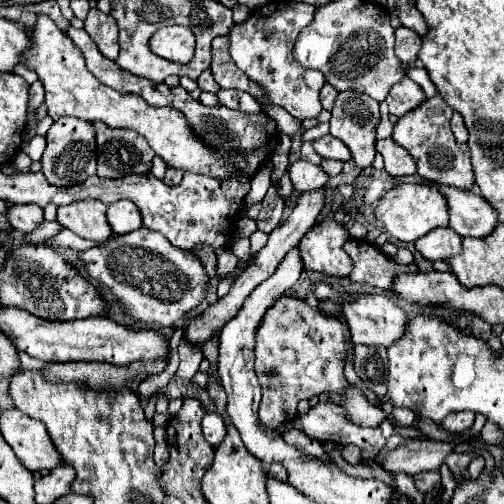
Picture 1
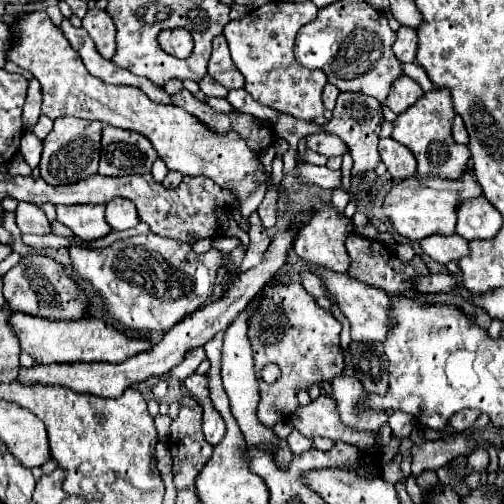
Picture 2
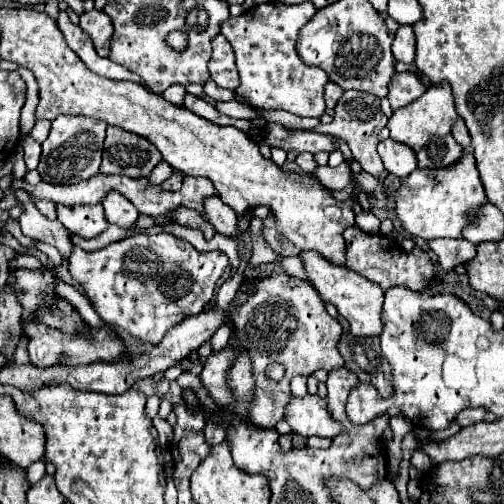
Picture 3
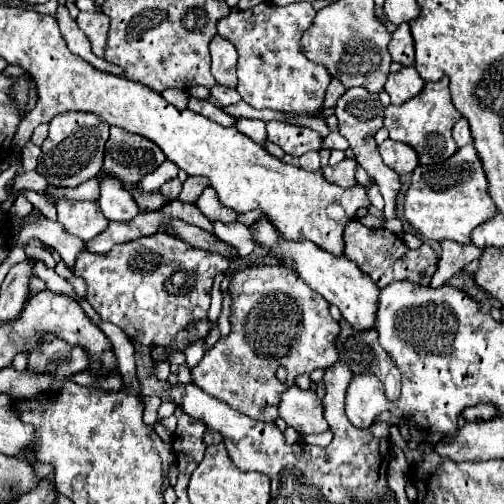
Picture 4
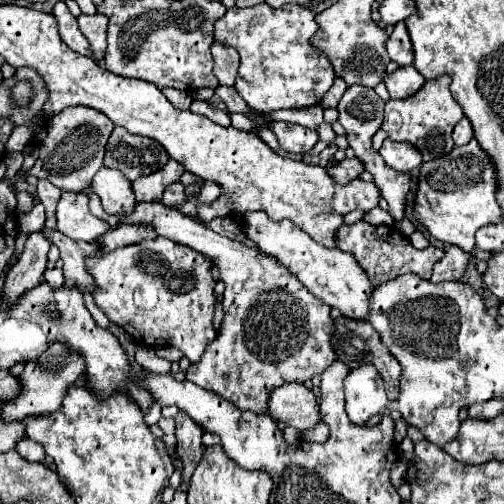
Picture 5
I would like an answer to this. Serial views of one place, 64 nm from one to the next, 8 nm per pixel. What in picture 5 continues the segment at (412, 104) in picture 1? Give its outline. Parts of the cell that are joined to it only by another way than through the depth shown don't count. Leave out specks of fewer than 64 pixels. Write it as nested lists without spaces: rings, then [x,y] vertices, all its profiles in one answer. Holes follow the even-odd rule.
[[[404,66],[396,68],[392,74],[386,74],[384,82],[390,92],[390,98],[408,98],[418,88],[422,88],[426,80],[424,76],[420,76],[420,72],[416,72],[414,66]]]

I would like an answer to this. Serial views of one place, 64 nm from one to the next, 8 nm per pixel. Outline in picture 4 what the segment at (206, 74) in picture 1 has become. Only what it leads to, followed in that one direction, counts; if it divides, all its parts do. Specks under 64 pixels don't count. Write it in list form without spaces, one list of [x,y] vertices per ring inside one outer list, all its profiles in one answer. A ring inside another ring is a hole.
[[[216,84],[216,86],[210,90],[210,94],[212,94],[212,96],[218,100],[218,104],[222,104],[222,106],[230,106],[230,104],[240,102],[240,94],[238,94],[236,90],[226,88],[226,86],[220,86],[220,84]]]

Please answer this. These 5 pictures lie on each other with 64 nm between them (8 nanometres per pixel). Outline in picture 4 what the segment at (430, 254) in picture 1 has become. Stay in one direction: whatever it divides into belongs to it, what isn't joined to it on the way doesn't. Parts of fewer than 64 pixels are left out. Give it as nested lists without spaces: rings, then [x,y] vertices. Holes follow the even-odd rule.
[[[444,240],[442,242],[442,252],[440,252],[440,260],[438,260],[438,268],[432,276],[432,282],[430,286],[436,288],[436,286],[442,286],[444,282],[448,282],[452,276],[456,276],[458,272],[462,272],[462,268],[466,264],[480,258],[483,251],[474,244],[470,246],[460,246],[456,242],[448,242]]]

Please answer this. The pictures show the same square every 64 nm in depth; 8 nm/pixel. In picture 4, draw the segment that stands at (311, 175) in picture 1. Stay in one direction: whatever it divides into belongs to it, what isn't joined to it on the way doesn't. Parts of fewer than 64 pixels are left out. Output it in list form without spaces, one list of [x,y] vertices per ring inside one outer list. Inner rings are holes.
[[[344,158],[340,164],[336,166],[326,166],[322,168],[322,174],[328,182],[336,184],[336,186],[342,186],[342,188],[348,188],[354,184],[354,172],[356,172],[356,166],[358,162],[354,158]]]

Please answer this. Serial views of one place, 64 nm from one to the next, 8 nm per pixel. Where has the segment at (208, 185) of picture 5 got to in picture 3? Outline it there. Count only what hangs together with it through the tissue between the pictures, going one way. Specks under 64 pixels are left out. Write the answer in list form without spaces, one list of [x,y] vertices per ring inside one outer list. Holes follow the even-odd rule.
[[[218,196],[204,198],[204,216],[218,230],[218,234],[234,236],[238,232],[236,212],[232,212],[232,208],[228,208],[228,204],[224,204]]]

